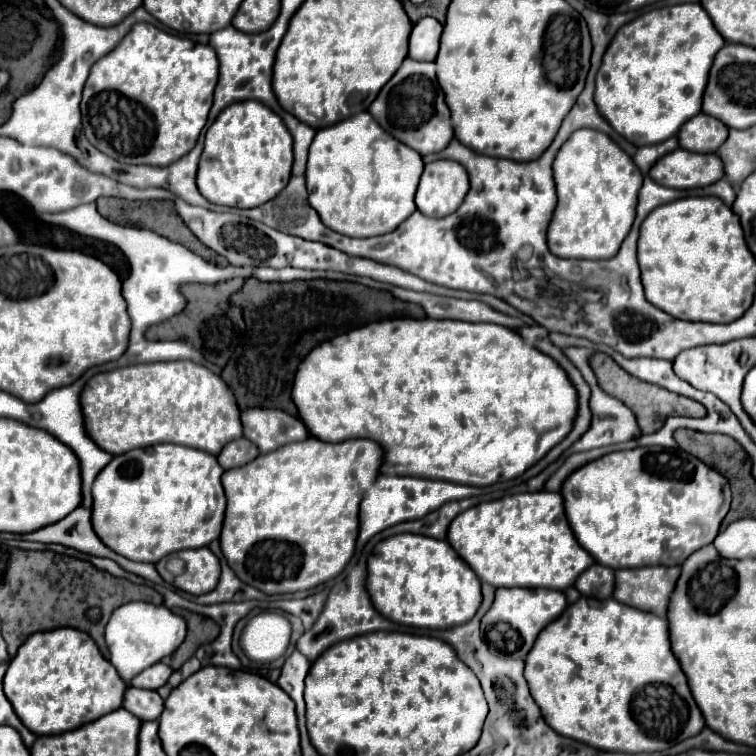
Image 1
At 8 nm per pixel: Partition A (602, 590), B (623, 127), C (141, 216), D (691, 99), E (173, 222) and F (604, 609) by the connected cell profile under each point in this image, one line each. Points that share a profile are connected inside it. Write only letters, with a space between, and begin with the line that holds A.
A
B D
C E
F

